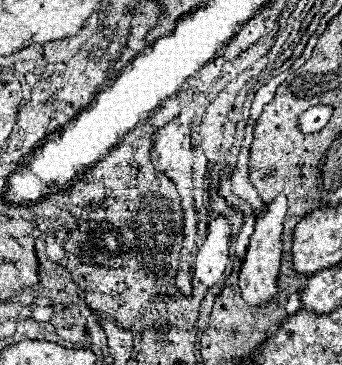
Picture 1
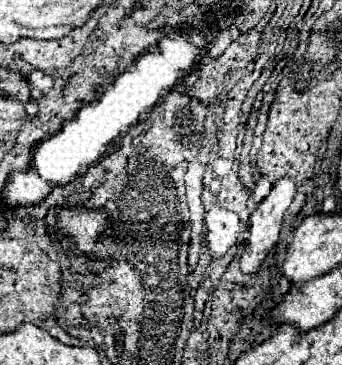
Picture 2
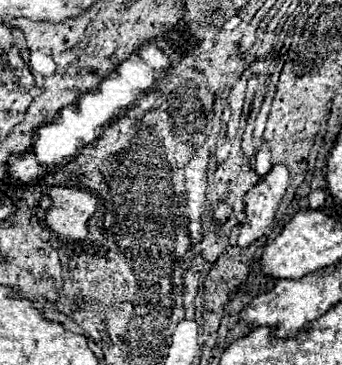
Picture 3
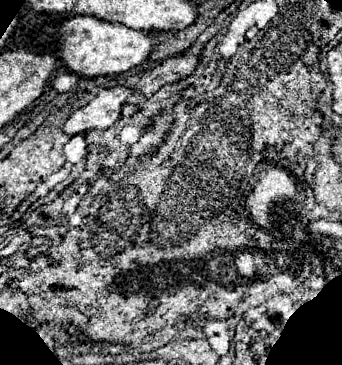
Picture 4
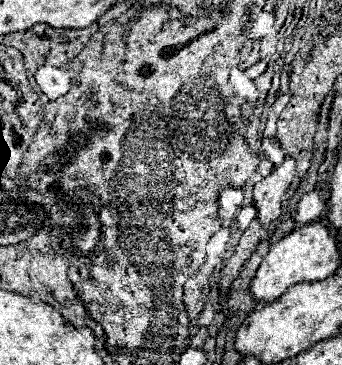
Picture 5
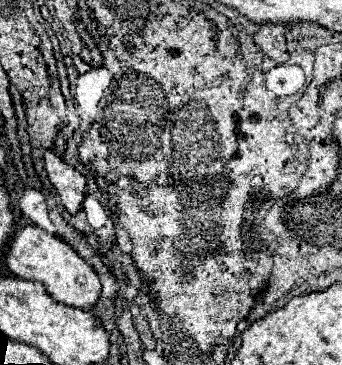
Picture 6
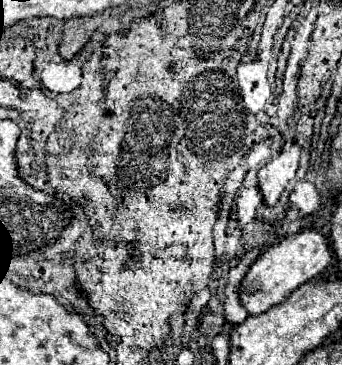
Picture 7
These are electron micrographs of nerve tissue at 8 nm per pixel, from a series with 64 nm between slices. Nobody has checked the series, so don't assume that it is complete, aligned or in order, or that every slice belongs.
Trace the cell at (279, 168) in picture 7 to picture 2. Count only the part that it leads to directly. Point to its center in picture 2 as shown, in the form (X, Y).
(266, 221)

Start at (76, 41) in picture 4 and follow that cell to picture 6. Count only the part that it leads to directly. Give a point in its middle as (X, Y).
(35, 256)

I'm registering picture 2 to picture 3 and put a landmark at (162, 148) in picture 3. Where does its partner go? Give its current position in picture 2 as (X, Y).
(166, 160)

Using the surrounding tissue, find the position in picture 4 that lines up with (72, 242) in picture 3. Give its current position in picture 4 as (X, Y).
(289, 171)

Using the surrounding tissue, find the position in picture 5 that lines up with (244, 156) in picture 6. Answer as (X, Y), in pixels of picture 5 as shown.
(97, 156)

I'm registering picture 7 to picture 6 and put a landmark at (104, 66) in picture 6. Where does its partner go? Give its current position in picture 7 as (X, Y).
(237, 66)

